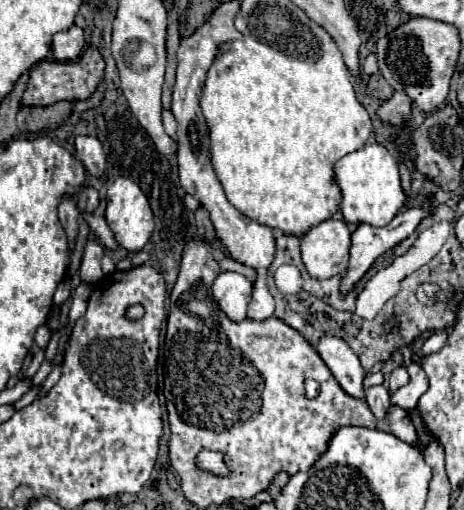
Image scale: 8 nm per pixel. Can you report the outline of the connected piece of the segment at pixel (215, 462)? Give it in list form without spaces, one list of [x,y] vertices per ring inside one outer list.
[[[208,450],[200,452],[200,454],[198,454],[198,466],[200,466],[202,470],[208,470],[208,472],[216,474],[216,476],[228,474],[226,462],[224,462],[222,454],[218,454],[218,452],[208,452]]]

